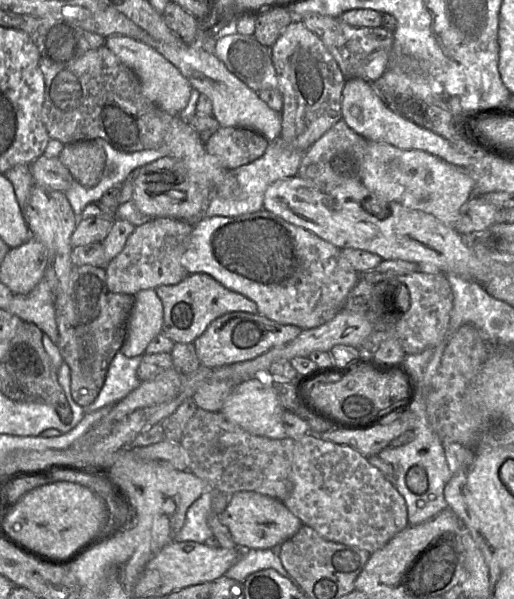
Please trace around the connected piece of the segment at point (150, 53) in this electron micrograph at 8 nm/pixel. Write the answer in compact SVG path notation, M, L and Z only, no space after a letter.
M123 35L108 37L105 47L137 74L144 95L169 115L178 116L188 104L193 87L180 70L156 49Z

